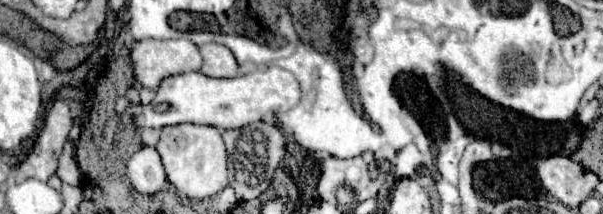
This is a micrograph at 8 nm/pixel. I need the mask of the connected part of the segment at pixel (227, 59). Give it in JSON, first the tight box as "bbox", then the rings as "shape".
{"bbox":[200,43,238,77],"shape":[[[208,43],[200,47],[200,53],[204,59],[200,73],[208,77],[236,77],[238,75],[238,63],[234,55],[230,53],[230,49],[226,49],[224,45]]]}

